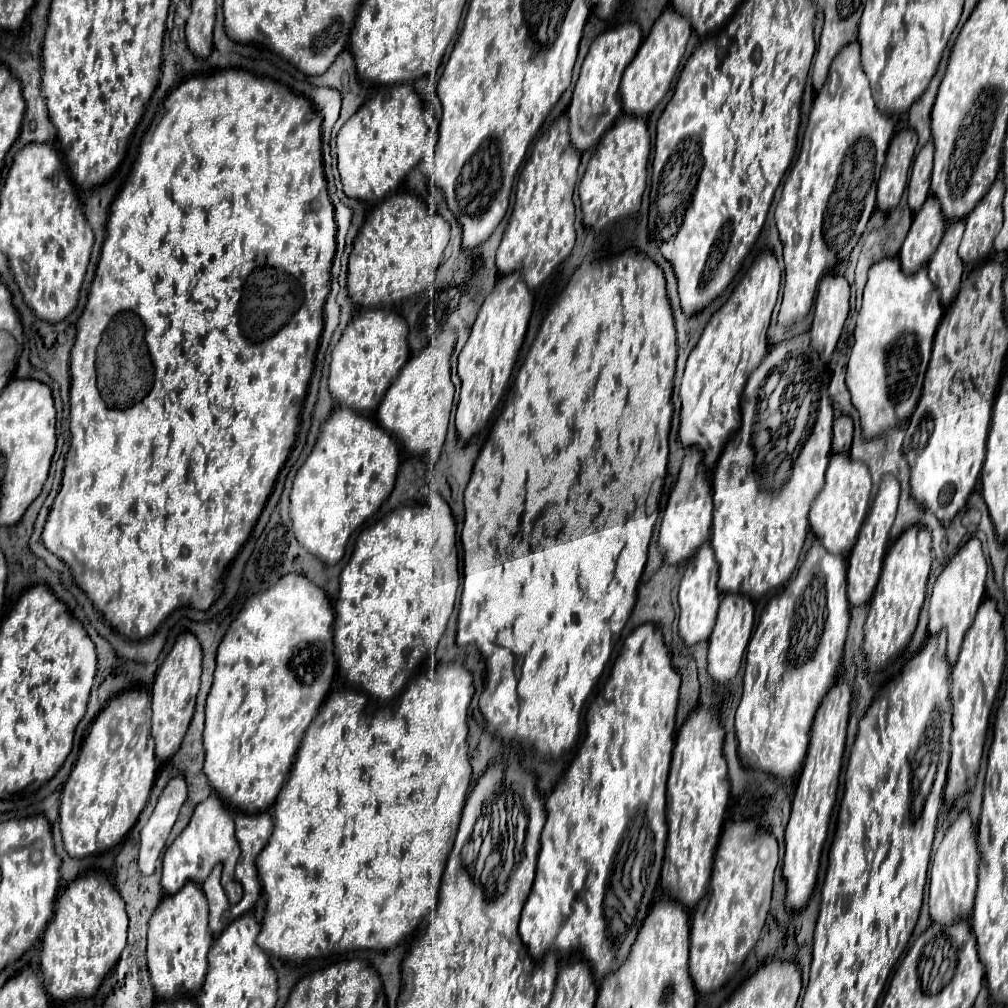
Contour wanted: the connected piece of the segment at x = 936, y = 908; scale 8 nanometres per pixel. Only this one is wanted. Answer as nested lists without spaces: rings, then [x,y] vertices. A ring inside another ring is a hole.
[[[961,811],[959,817],[949,825],[933,861],[929,873],[929,913],[935,923],[953,923],[953,919],[971,915],[975,887],[977,887],[977,871],[981,863],[977,833],[973,829],[973,821],[969,811]]]

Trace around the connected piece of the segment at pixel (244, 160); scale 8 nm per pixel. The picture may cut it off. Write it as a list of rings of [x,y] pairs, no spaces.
[[[221,69],[221,71],[217,71],[213,75],[207,75],[207,77],[205,75],[195,75],[195,77],[189,77],[183,83],[179,83],[177,87],[171,89],[167,99],[163,101],[161,111],[153,117],[153,123],[151,123],[151,127],[147,129],[147,133],[145,133],[145,137],[141,141],[139,155],[137,155],[137,159],[133,163],[133,169],[131,169],[121,193],[115,197],[115,201],[111,205],[111,213],[109,213],[109,221],[107,221],[107,235],[105,235],[105,241],[103,241],[103,247],[101,247],[101,257],[99,257],[99,263],[97,263],[95,279],[91,283],[89,299],[87,299],[87,305],[83,309],[83,315],[81,315],[81,319],[77,323],[77,337],[75,337],[75,345],[71,349],[71,421],[69,421],[71,445],[69,445],[69,453],[65,457],[65,471],[63,471],[61,491],[55,497],[53,509],[51,509],[49,519],[47,519],[45,527],[43,527],[41,543],[43,543],[43,547],[49,553],[57,555],[65,565],[71,567],[75,581],[87,593],[87,597],[91,599],[93,607],[119,633],[123,633],[131,641],[139,641],[139,639],[145,639],[145,637],[153,635],[157,631],[157,627],[161,625],[161,621],[171,611],[175,611],[177,607],[183,607],[183,605],[191,603],[191,607],[195,607],[195,609],[207,609],[219,597],[223,573],[225,573],[227,565],[235,559],[235,555],[239,553],[239,549],[243,547],[247,537],[251,535],[251,529],[253,529],[255,521],[259,519],[259,515],[261,515],[261,511],[263,511],[263,507],[267,503],[267,497],[269,497],[269,493],[273,489],[277,473],[283,467],[283,463],[285,463],[285,459],[287,459],[287,455],[291,451],[291,445],[295,441],[297,415],[299,415],[299,411],[303,407],[303,399],[305,399],[305,393],[307,393],[307,383],[309,383],[311,371],[313,371],[313,359],[315,359],[319,337],[321,337],[321,331],[323,331],[323,305],[325,305],[325,299],[327,299],[329,289],[331,289],[331,263],[333,263],[333,255],[335,255],[335,233],[337,233],[335,213],[331,213],[331,205],[333,203],[331,203],[329,193],[327,193],[327,181],[325,181],[323,163],[321,163],[321,115],[319,115],[317,107],[313,105],[311,99],[293,93],[289,87],[283,87],[281,83],[277,83],[273,79],[255,77],[253,73],[249,73],[245,69]]]

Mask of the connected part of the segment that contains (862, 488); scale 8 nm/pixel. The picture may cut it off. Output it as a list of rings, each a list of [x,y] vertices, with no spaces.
[[[835,453],[827,467],[825,487],[815,497],[809,511],[809,525],[827,551],[841,555],[847,555],[851,551],[869,509],[869,495],[871,495],[871,477],[867,465],[849,459],[849,455],[845,453]]]

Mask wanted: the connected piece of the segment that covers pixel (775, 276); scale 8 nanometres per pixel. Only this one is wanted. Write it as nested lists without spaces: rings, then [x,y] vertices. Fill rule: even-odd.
[[[767,249],[755,259],[755,263],[749,267],[749,271],[741,277],[737,287],[733,289],[731,297],[727,299],[727,303],[717,313],[711,315],[711,319],[707,321],[707,325],[701,333],[699,343],[695,345],[695,349],[691,351],[691,355],[687,359],[683,383],[681,383],[683,409],[681,409],[679,439],[685,447],[693,445],[693,447],[701,449],[705,455],[705,465],[709,469],[715,465],[729,435],[733,435],[741,427],[741,407],[739,407],[741,391],[743,391],[745,381],[751,375],[751,371],[761,363],[761,359],[767,353],[767,327],[769,327],[769,319],[771,319],[773,307],[777,301],[779,285],[781,285],[781,271],[779,271],[773,251]]]

